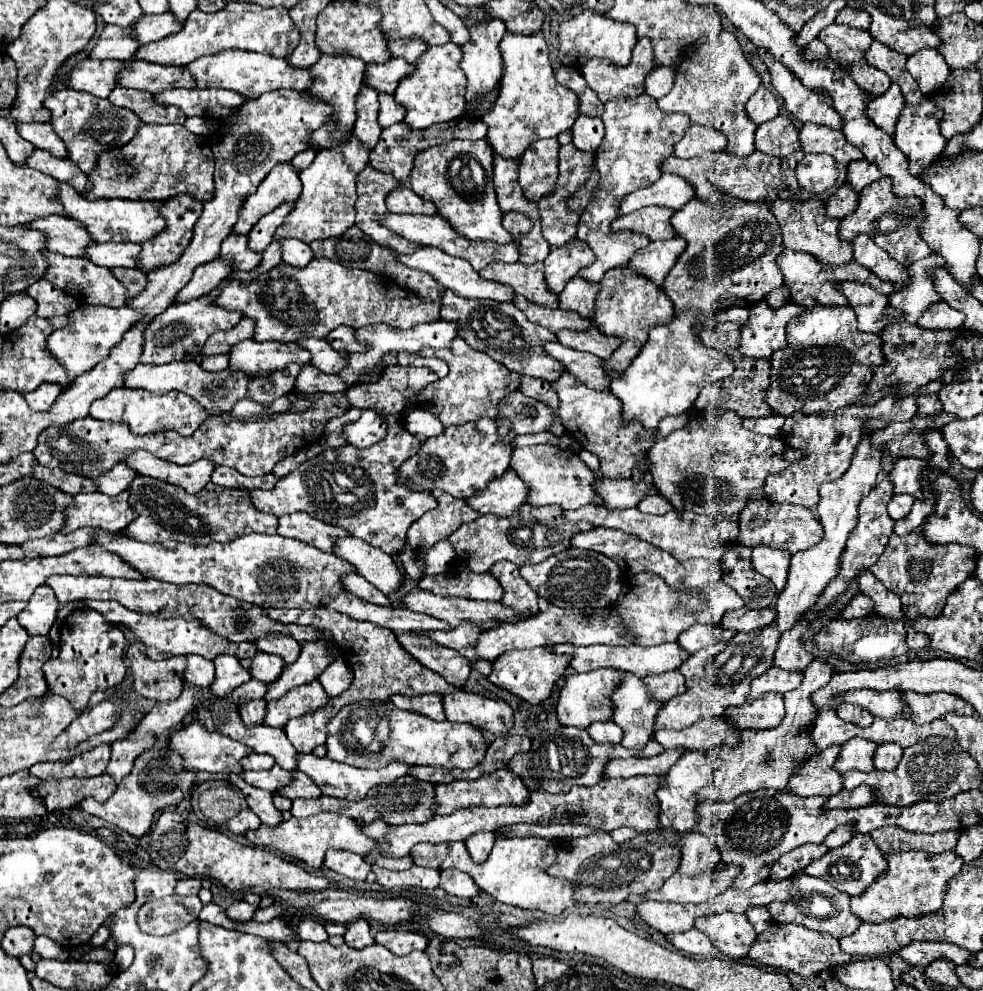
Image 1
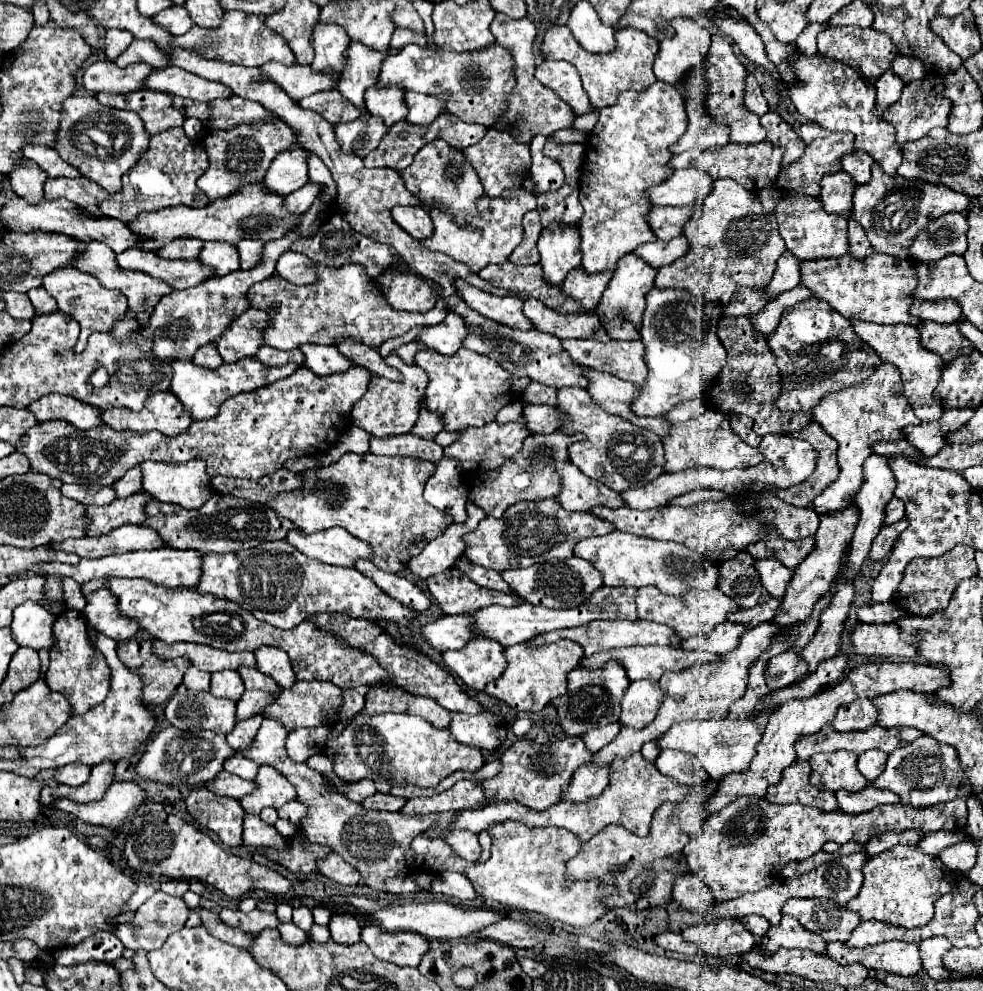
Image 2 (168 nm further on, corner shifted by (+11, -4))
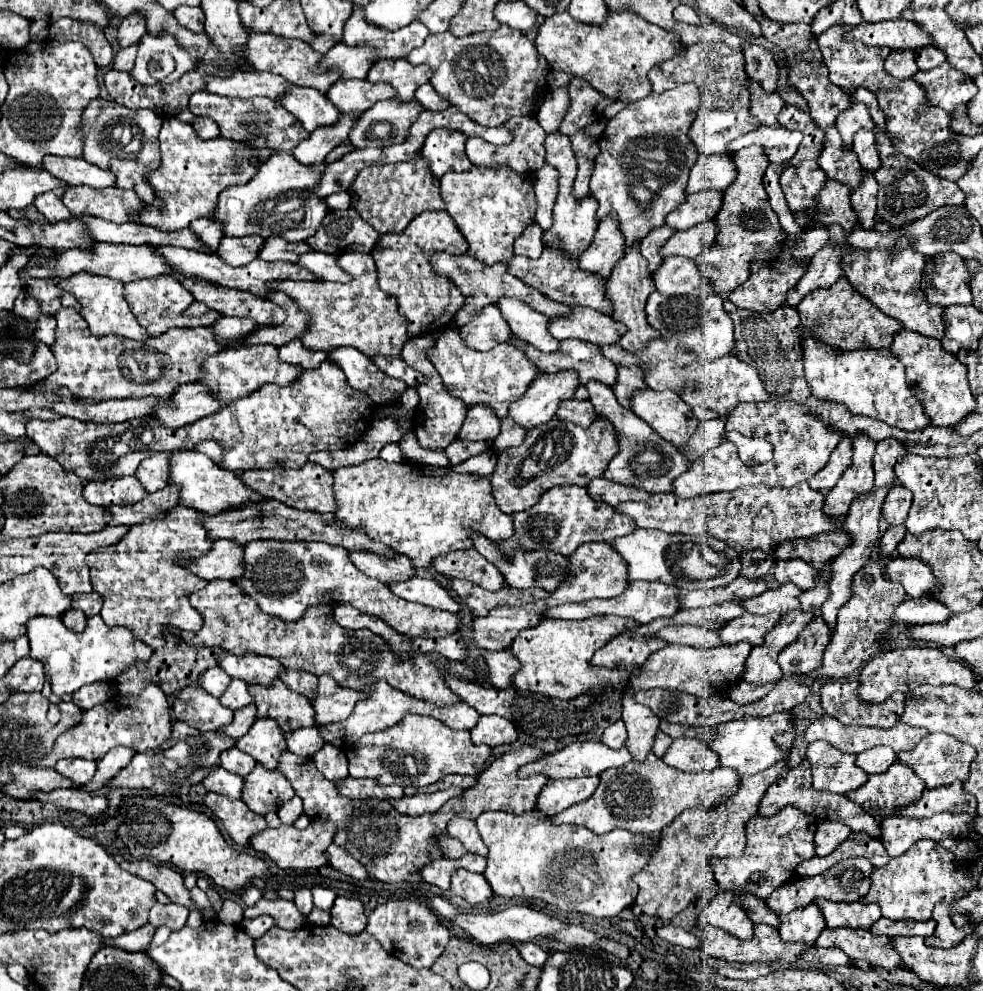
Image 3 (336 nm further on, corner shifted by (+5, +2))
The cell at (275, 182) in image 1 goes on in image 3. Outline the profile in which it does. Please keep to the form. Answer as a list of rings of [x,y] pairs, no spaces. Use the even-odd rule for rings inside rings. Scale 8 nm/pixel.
[[[342,115],[340,121],[332,127],[322,127],[322,129],[316,129],[308,135],[308,139],[302,139],[294,149],[292,149],[292,155],[296,157],[298,163],[306,165],[306,167],[312,167],[312,165],[320,165],[324,161],[324,157],[336,147],[340,145],[342,141],[346,143],[348,141],[348,133],[350,133],[350,127],[354,123],[356,117],[352,115]]]

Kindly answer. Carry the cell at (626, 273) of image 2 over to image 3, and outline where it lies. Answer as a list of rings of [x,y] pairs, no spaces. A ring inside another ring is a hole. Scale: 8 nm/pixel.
[[[662,225],[654,231],[650,231],[642,241],[640,241],[640,253],[642,257],[648,261],[648,273],[656,273],[656,269],[662,265],[662,257],[658,255],[658,247],[660,243],[666,243],[666,239],[670,237],[670,233],[674,233],[674,229],[670,229],[668,225]]]

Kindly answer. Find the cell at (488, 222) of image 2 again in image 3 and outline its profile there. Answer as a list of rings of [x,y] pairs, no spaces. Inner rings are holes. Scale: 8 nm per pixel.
[[[472,167],[466,173],[446,173],[440,179],[440,193],[448,215],[468,241],[468,255],[486,263],[506,263],[512,259],[512,243],[534,221],[536,197],[530,175],[520,175],[508,167]]]

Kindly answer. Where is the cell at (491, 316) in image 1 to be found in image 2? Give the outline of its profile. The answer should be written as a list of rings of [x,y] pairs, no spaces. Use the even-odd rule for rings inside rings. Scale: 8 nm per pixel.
[[[460,297],[446,299],[446,307],[456,311],[458,315],[464,315],[464,319],[468,323],[470,333],[468,333],[468,339],[464,341],[464,347],[474,353],[496,359],[506,371],[516,373],[520,377],[530,377],[532,381],[552,385],[556,389],[574,387],[574,385],[578,385],[578,387],[588,385],[588,379],[584,379],[584,365],[570,359],[570,355],[564,351],[558,337],[552,337],[552,335],[540,333],[540,331],[516,331],[510,327],[502,327],[498,323],[492,323],[490,319],[468,309]]]

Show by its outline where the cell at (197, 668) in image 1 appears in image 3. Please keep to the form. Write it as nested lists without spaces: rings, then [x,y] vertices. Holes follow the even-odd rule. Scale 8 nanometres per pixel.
[[[210,667],[206,669],[206,673],[202,673],[202,677],[198,679],[198,683],[202,685],[202,689],[206,689],[210,695],[214,697],[220,697],[228,683],[230,683],[230,677],[220,669],[220,667]]]

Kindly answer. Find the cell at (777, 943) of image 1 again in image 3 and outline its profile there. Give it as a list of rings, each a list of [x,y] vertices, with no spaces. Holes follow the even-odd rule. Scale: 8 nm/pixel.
[[[806,905],[796,909],[780,923],[778,933],[786,943],[804,943],[806,947],[814,947],[814,941],[826,927],[824,917],[816,905]]]

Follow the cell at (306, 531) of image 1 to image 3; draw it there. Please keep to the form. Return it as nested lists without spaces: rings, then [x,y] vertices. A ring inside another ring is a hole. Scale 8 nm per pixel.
[[[348,551],[352,563],[366,575],[380,579],[382,583],[388,581],[404,581],[416,575],[416,569],[410,565],[406,555],[394,557],[378,557],[378,553],[364,553],[364,551]]]

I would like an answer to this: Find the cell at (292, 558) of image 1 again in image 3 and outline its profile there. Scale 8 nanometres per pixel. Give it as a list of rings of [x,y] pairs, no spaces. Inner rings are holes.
[[[254,541],[244,545],[244,575],[234,583],[250,595],[258,607],[282,621],[300,621],[312,605],[354,605],[366,615],[386,621],[394,631],[414,637],[446,637],[458,629],[454,613],[424,607],[422,603],[408,603],[396,597],[388,585],[368,577],[356,569],[344,547],[334,547],[314,541]]]

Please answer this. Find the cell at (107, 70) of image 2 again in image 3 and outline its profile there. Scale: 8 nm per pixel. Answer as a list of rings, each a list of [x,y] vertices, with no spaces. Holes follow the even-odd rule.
[[[146,33],[142,37],[142,41],[138,43],[138,57],[134,63],[134,69],[130,71],[130,75],[142,83],[142,85],[156,85],[156,83],[174,83],[178,81],[182,75],[186,75],[188,71],[194,69],[194,51],[186,51],[182,47],[178,47],[178,43],[174,41],[174,37],[170,35],[150,35]]]

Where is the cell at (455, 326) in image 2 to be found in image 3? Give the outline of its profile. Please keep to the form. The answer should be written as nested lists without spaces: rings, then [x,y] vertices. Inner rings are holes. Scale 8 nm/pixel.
[[[488,305],[486,309],[474,313],[474,317],[466,325],[458,327],[458,333],[462,341],[474,351],[492,349],[494,345],[506,341],[512,335],[496,305]]]

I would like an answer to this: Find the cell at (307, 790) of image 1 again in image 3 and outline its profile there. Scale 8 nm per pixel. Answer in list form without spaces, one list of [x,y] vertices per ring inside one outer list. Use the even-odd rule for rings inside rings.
[[[256,765],[252,769],[252,773],[246,777],[246,785],[242,791],[242,801],[258,815],[280,809],[280,805],[292,797],[294,789],[290,781],[286,781],[280,771],[270,771],[262,765]]]

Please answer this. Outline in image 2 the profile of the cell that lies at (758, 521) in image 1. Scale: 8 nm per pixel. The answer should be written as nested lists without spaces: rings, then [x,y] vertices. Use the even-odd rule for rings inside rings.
[[[768,535],[768,539],[760,539],[760,543],[754,543],[746,551],[754,559],[772,557],[772,559],[778,559],[780,563],[784,563],[786,567],[794,569],[802,563],[802,559],[806,559],[806,555],[812,549],[814,549],[814,537],[784,541],[784,539],[780,539],[780,535]]]

